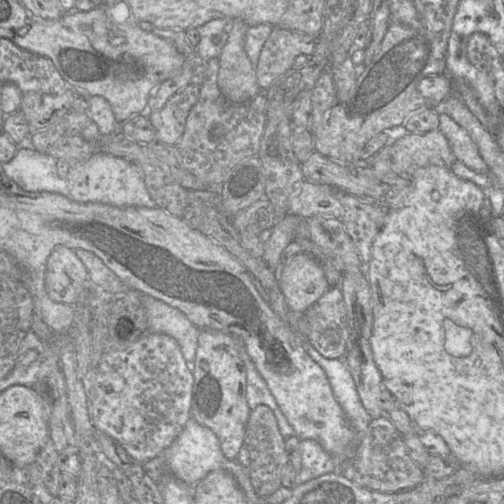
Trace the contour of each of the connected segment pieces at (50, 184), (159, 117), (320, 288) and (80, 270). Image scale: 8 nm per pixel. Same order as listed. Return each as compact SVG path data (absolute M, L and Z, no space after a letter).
M20 148L11 161L2 164L2 168L7 177L24 191L70 196L66 179L58 176L56 159L48 154L33 148Z
M190 83L171 96L157 111L148 111L147 116L156 131L157 142L175 145L183 135L187 116L197 102L200 86Z
M309 253L294 255L282 270L280 289L288 307L305 312L331 287L319 262Z
M56 247L47 259L45 288L55 302L75 306L89 289L89 277L74 250Z

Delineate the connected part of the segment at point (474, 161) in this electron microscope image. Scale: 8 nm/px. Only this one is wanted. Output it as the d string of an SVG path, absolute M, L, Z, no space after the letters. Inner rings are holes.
M449 115L439 116L439 129L447 138L456 159L477 172L487 172L488 167L479 154L477 146L467 131L456 123Z

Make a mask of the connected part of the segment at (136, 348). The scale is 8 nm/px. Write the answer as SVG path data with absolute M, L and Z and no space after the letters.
M146 332L135 342L123 349L116 349L115 347L110 347L110 337L108 336L108 350L104 351L97 365L91 366L87 375L82 380L87 396L89 414L95 430L101 431L115 439L123 446L126 452L139 463L145 463L157 457L165 449L169 448L180 435L184 426L190 419L190 407L194 383L191 365L189 366L189 364L184 359L184 356L177 341L166 334Z

